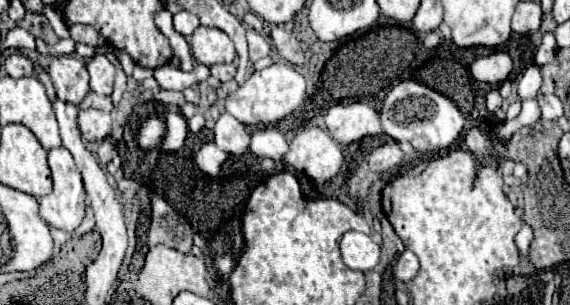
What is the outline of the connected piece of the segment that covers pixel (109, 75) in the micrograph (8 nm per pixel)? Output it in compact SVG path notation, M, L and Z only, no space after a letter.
M92 56L86 68L90 72L92 92L96 92L100 96L110 96L112 86L114 86L114 74L116 74L114 64L106 56Z

